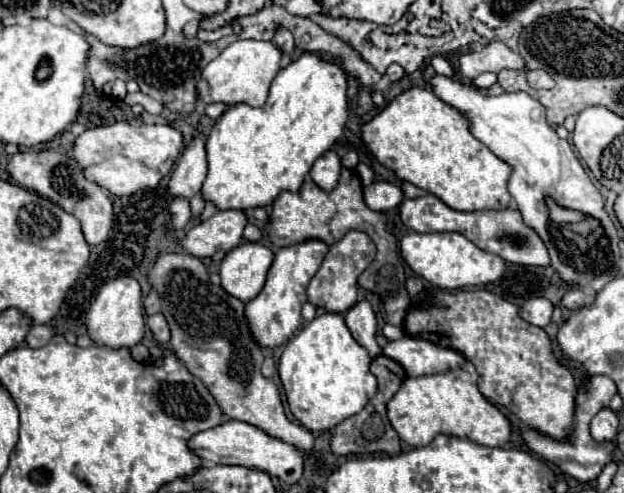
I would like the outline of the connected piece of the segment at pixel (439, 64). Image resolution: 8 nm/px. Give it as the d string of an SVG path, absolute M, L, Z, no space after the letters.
M436 55L436 57L432 57L430 59L430 63L428 63L436 73L440 73L440 75L448 75L448 77L452 77L452 79L456 79L456 75L454 75L454 71L452 71L452 67L450 67L450 63L444 59L444 57L440 57L440 55Z

